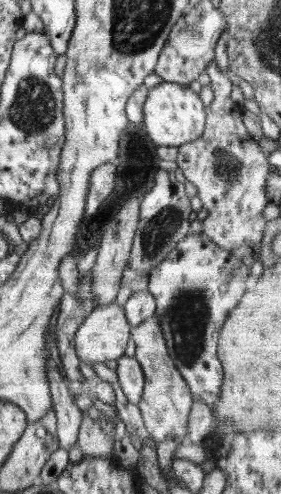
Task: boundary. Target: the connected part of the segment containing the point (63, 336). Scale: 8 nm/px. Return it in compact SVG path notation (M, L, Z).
M92 268L92 270L89 270L88 272L79 272L79 284L78 284L78 295L74 294L74 293L68 293L66 291L63 291L63 295L61 296L61 299L60 299L60 309L59 309L59 313L58 313L58 321L56 321L56 343L58 343L57 345L57 348L58 348L58 351L59 351L59 356L60 356L60 359L62 361L62 367L64 367L64 371L66 371L66 377L68 377L68 386L69 386L69 390L70 390L70 393L74 399L74 403L75 403L75 398L76 396L78 395L82 395L84 394L84 388L85 386L87 385L87 379L84 378L84 375L80 372L80 364L82 363L82 361L77 357L76 355L76 349L75 349L75 334L76 334L76 331L80 328L80 325L82 323L84 323L84 321L86 320L86 317L88 317L88 315L90 315L90 313L93 311L93 309L95 308L96 305L98 305L98 298L96 296L96 294L94 294L94 270Z

